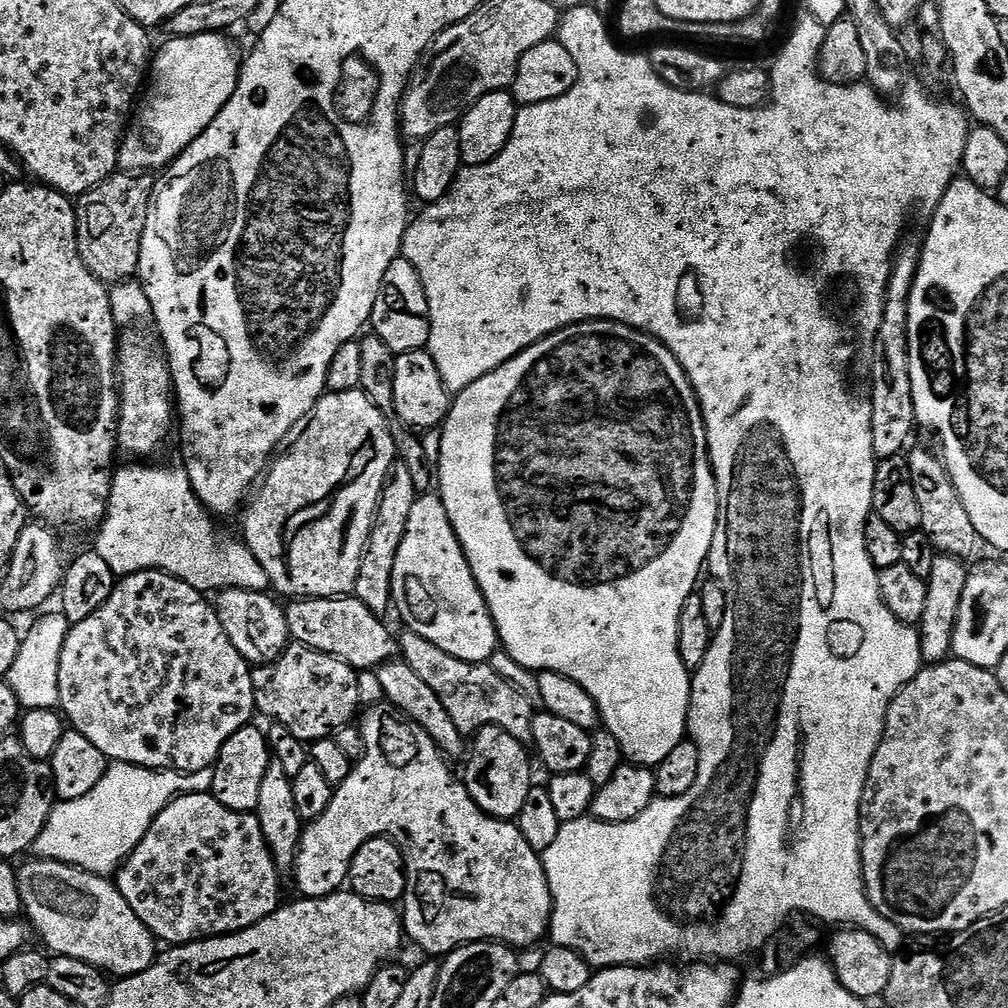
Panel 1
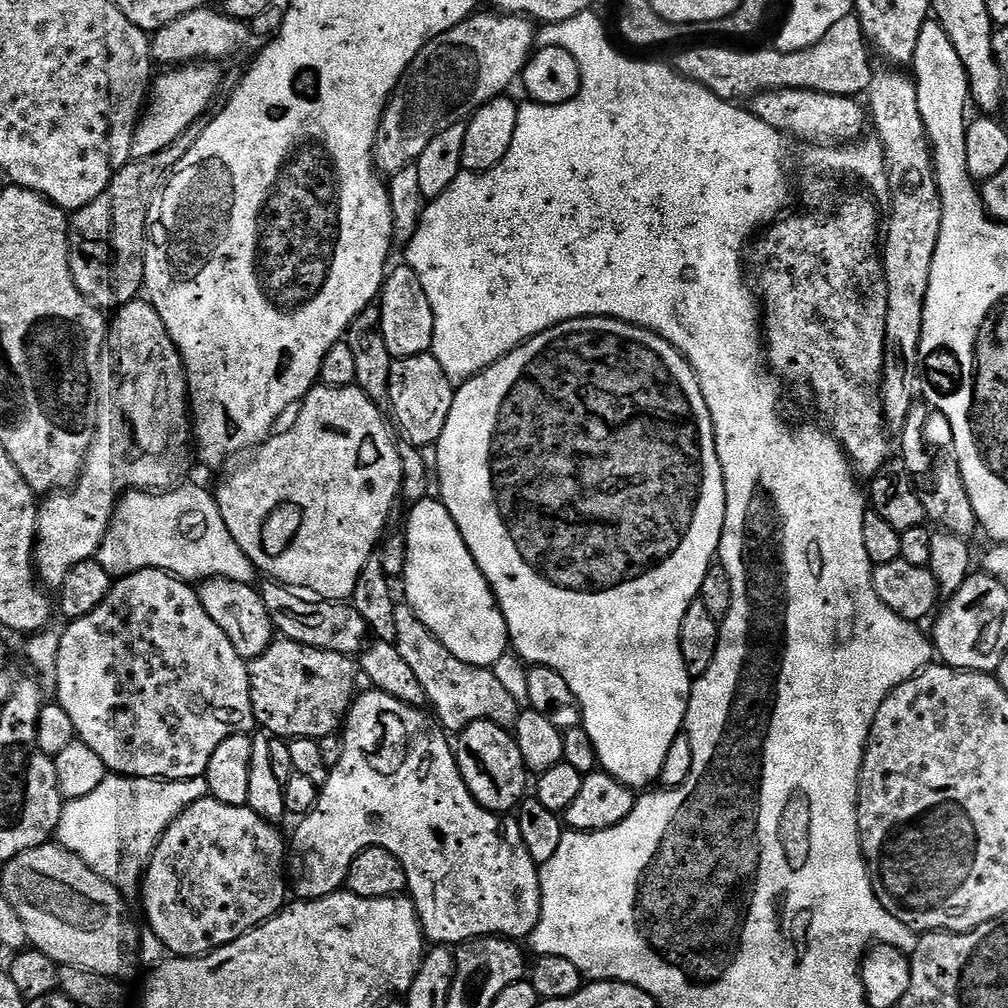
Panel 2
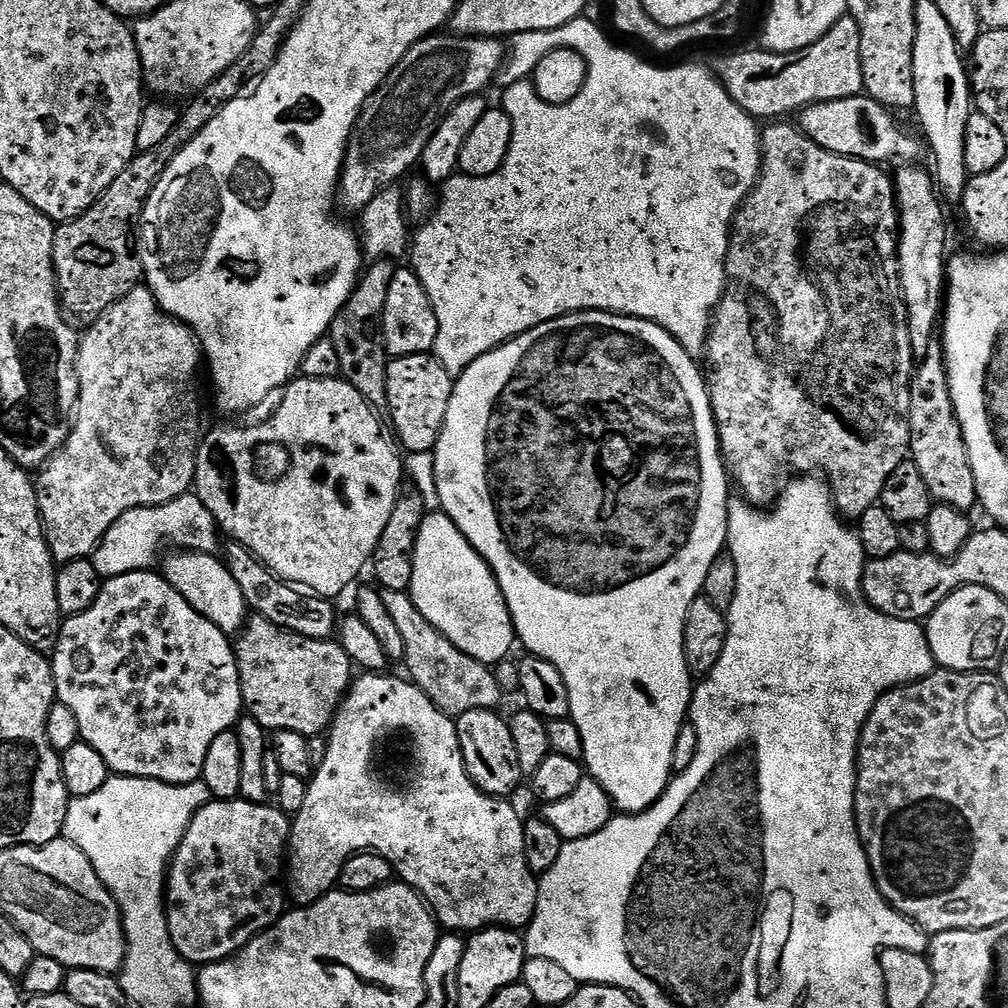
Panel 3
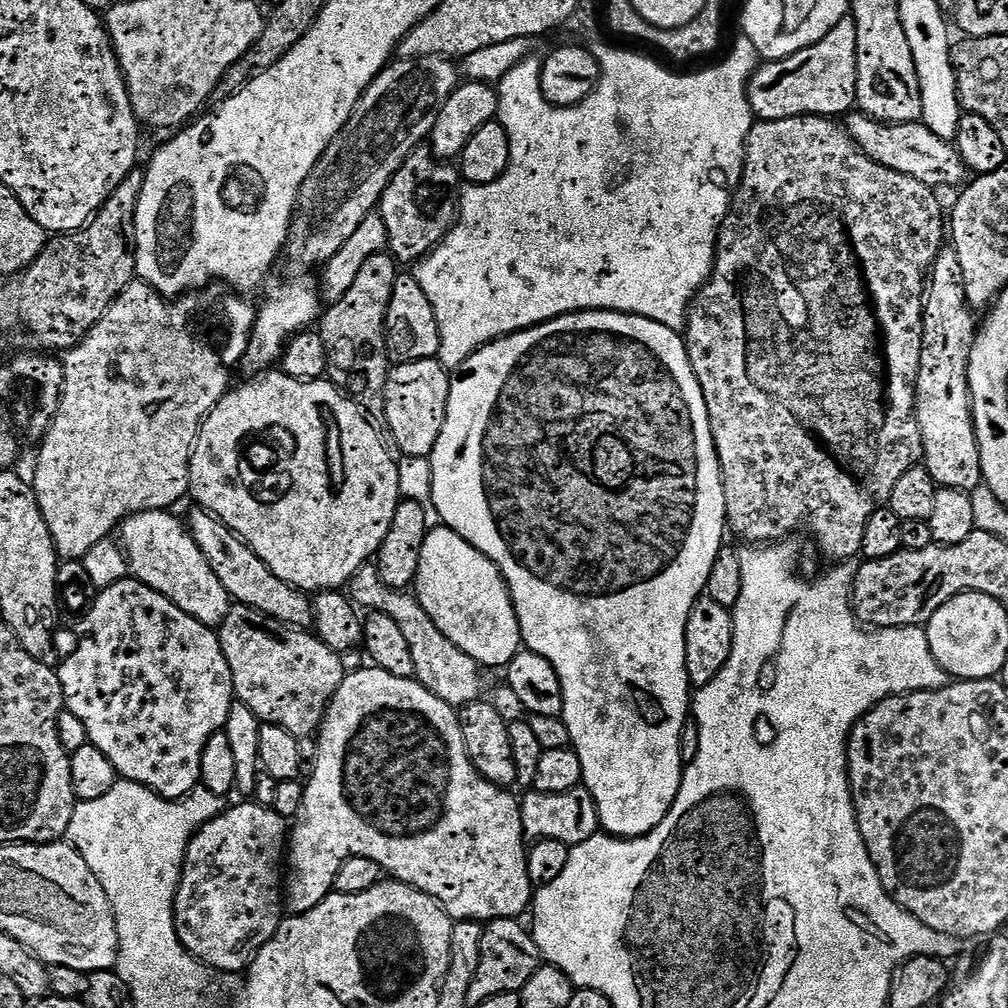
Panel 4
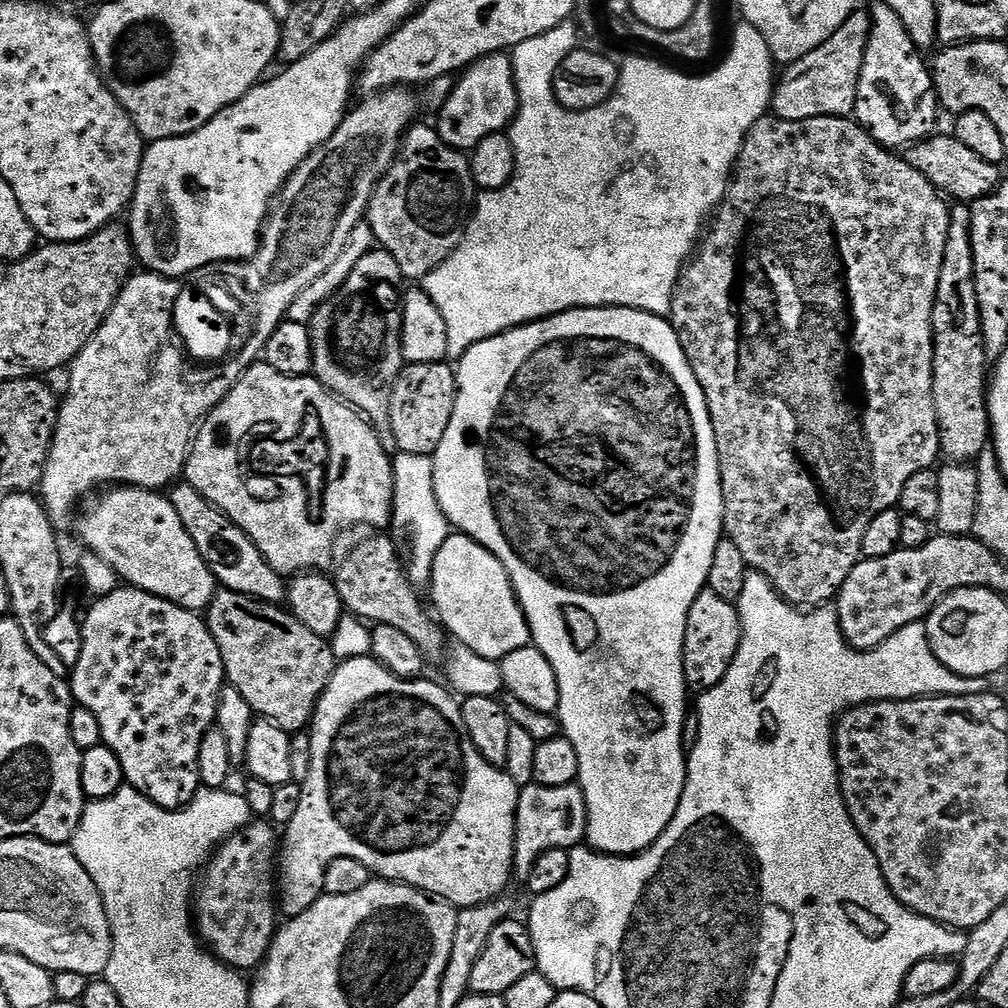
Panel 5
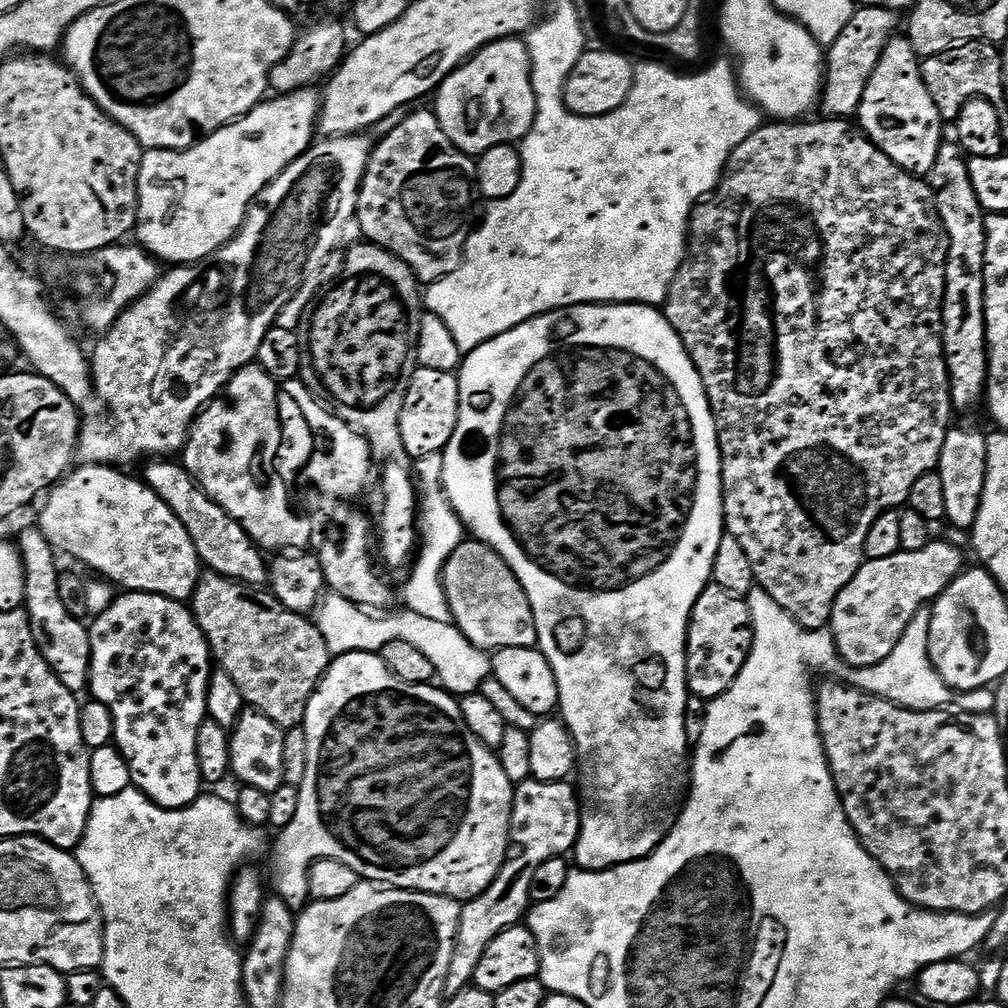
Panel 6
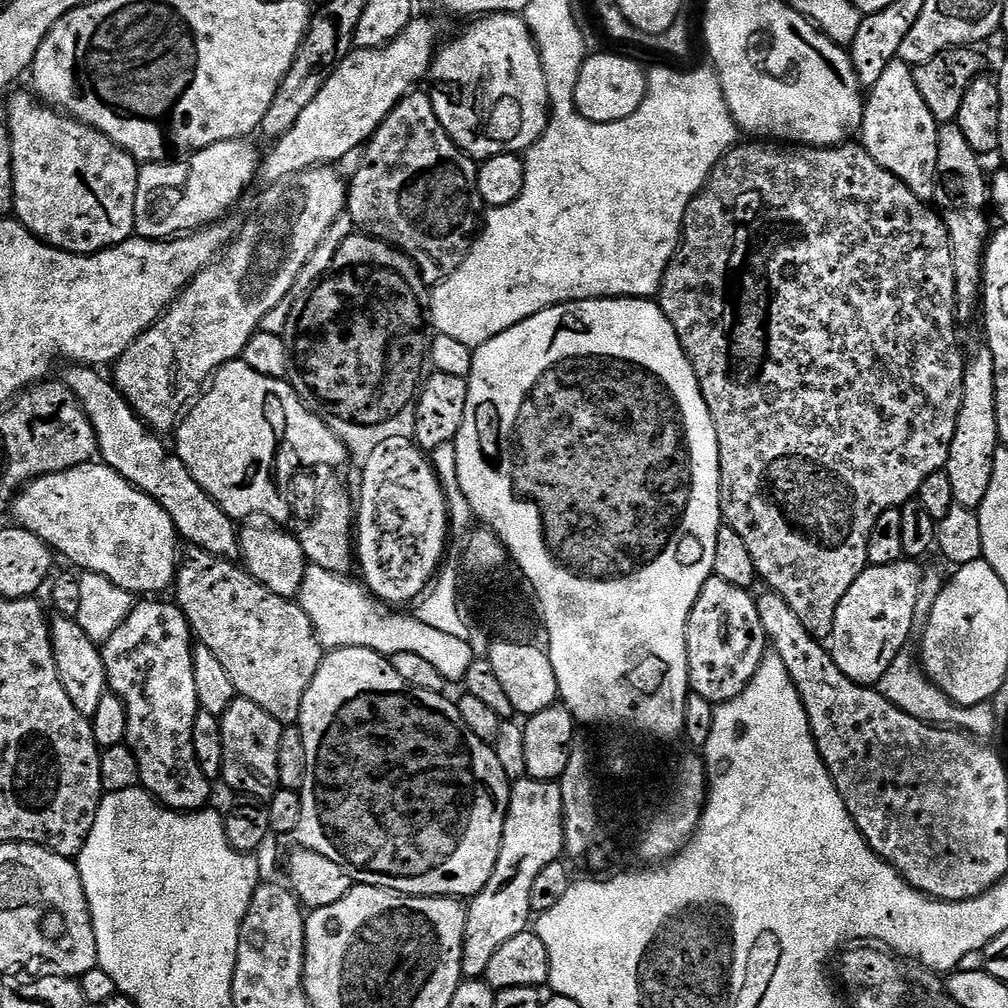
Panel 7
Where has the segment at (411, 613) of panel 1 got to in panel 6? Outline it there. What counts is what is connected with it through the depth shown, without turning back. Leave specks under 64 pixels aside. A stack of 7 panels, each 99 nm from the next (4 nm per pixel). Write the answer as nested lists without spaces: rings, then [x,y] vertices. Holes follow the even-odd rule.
[[[475,538],[465,539],[446,564],[444,589],[456,627],[474,642],[474,646],[485,650],[537,647],[530,598],[526,598],[526,590],[522,590],[510,566],[506,566],[504,559],[490,545]]]

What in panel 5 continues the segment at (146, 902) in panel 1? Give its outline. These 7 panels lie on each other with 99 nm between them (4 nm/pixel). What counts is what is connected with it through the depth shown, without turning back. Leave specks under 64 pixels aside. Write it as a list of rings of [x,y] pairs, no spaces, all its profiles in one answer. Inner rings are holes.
[[[253,822],[221,844],[203,869],[194,896],[194,924],[201,941],[216,959],[229,968],[256,970],[264,963],[276,937],[276,916],[278,832],[271,823]]]

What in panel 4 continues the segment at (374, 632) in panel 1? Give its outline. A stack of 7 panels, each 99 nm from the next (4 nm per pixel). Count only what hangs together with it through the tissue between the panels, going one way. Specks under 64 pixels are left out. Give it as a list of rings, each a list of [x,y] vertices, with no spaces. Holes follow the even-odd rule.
[[[196,506],[193,509],[193,512],[186,516],[186,527],[194,542],[198,542],[198,550],[202,550],[206,562],[210,562],[210,570],[218,574],[218,582],[226,586],[233,601],[250,606],[270,618],[282,621],[283,624],[291,624],[293,628],[311,629],[314,624],[312,600],[300,589],[290,587],[286,582],[282,582],[282,578],[272,573],[266,562],[262,562],[262,558],[258,558],[258,554],[250,550],[248,543],[238,534],[234,534],[234,530],[230,530],[230,526],[226,526],[205,508]]]

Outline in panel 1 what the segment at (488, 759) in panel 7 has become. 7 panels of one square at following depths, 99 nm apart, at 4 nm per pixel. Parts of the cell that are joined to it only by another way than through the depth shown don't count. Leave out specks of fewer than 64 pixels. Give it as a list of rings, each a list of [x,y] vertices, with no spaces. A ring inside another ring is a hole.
[[[372,708],[359,721],[360,742],[362,745],[362,755],[359,760],[352,765],[352,773],[346,778],[346,782],[335,785],[332,793],[330,806],[326,806],[324,813],[318,819],[311,821],[303,829],[300,837],[300,850],[296,853],[294,873],[296,872],[296,888],[300,891],[301,897],[310,900],[323,900],[326,896],[331,896],[333,892],[341,891],[342,885],[348,878],[348,867],[352,865],[352,854],[354,843],[352,844],[352,832],[368,832],[364,834],[383,834],[389,837],[400,847],[400,852],[404,856],[404,866],[408,869],[408,885],[404,891],[402,901],[402,923],[407,939],[413,940],[424,952],[429,952],[429,957],[443,958],[456,948],[461,948],[463,944],[479,944],[481,942],[499,942],[511,946],[513,949],[528,948],[531,944],[536,944],[540,939],[547,937],[552,923],[552,891],[546,878],[544,861],[541,853],[535,852],[522,838],[519,823],[511,820],[499,820],[493,816],[487,816],[479,806],[470,798],[468,787],[464,785],[463,779],[458,778],[448,769],[448,764],[444,761],[444,756],[440,753],[441,745],[432,739],[426,730],[422,730],[412,720],[405,720],[403,716],[395,711],[384,708]]]

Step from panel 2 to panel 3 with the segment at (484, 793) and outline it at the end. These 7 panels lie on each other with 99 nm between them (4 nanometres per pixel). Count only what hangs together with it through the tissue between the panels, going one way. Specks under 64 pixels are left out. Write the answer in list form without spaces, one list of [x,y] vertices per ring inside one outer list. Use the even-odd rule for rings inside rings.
[[[479,706],[472,708],[466,714],[455,717],[456,733],[469,778],[488,796],[508,798],[525,777],[522,766],[518,766],[518,754],[508,720],[498,713]]]

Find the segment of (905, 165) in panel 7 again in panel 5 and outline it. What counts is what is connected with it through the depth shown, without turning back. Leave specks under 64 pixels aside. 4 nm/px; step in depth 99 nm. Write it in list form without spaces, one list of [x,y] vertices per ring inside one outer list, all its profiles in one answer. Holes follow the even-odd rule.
[[[876,2],[870,8],[870,15],[870,42],[866,42],[866,58],[862,58],[854,119],[885,148],[908,150],[937,131],[936,86],[929,65],[920,57],[923,56],[921,49],[910,38],[906,26],[902,26],[897,12]]]

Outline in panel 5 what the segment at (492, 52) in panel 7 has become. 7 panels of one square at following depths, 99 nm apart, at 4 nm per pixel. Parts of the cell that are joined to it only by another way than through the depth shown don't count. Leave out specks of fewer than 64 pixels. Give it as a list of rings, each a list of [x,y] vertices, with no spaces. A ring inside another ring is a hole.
[[[508,54],[483,56],[460,78],[440,112],[438,131],[450,147],[471,150],[478,146],[478,142],[482,142],[482,138],[490,138],[490,134],[504,132],[516,116],[520,103],[514,82],[512,57]]]

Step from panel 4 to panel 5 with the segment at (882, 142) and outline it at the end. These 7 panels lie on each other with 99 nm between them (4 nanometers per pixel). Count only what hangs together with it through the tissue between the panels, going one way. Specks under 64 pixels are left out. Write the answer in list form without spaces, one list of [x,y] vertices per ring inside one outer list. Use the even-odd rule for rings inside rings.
[[[933,134],[919,144],[912,145],[906,156],[908,163],[914,165],[935,186],[937,192],[953,201],[956,199],[956,202],[971,202],[988,196],[1000,185],[1002,173],[997,165],[986,162],[986,158],[978,158],[974,150],[958,142],[955,134],[940,135]]]

